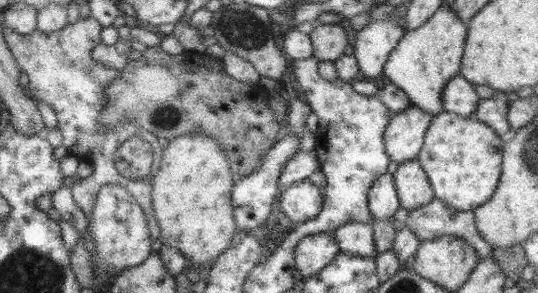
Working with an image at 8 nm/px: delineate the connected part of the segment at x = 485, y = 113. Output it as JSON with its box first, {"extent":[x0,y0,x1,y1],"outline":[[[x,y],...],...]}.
{"extent":[472,92,511,136],"outline":[[[496,92],[492,98],[480,100],[472,117],[492,127],[501,136],[511,131],[507,120],[510,101],[507,93]]]}

